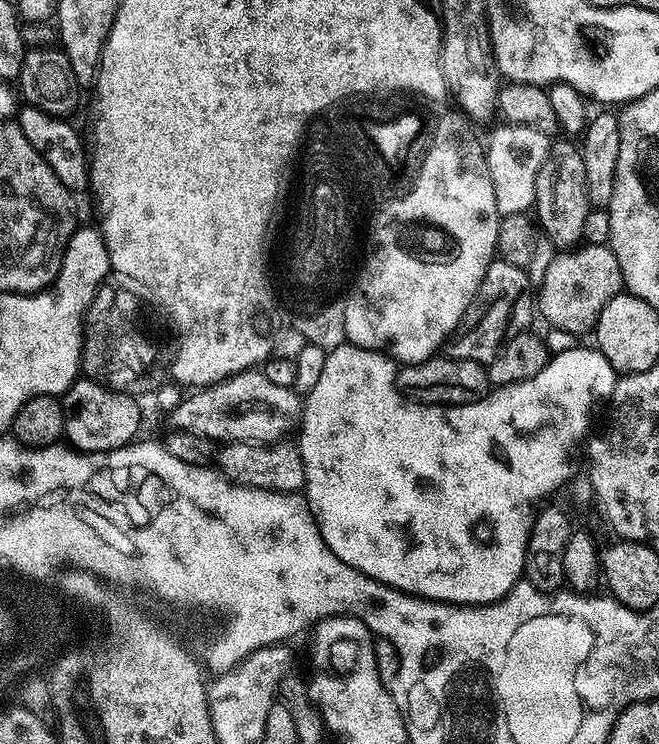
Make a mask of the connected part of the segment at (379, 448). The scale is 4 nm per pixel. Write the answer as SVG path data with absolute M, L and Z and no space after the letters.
M345 342L328 353L326 366L322 366L322 374L314 390L306 393L302 404L302 419L298 424L298 447L304 463L302 492L308 501L308 507L312 509L316 529L339 560L354 566L362 574L374 576L378 582L391 584L399 592L461 606L483 606L500 600L513 584L521 583L524 576L524 559L532 529L532 517L538 511L541 503L539 500L551 492L559 493L577 471L576 459L579 456L581 459L582 445L589 435L588 419L592 416L592 404L599 400L607 402L612 399L618 373L595 346L564 348L557 356L555 353L545 368L534 374L534 378L493 387L488 395L473 404L443 405L421 404L419 400L409 398L397 385L397 371L397 361L391 356L376 352L373 348L359 348L357 344Z

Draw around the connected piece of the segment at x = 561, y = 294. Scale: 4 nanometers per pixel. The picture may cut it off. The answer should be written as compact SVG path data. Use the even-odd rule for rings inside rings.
M590 244L560 250L548 261L540 288L540 312L560 332L588 332L596 327L600 312L610 298L621 295L624 279L618 258L608 244Z

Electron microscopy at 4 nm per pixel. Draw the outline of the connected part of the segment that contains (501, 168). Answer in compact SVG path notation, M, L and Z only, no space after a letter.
M501 123L501 128L492 132L492 137L486 140L486 151L488 153L488 169L490 170L490 182L494 182L494 198L498 210L504 216L515 212L527 213L536 203L536 179L538 170L542 168L542 162L548 157L550 147L549 133L539 132L530 126L522 124Z

